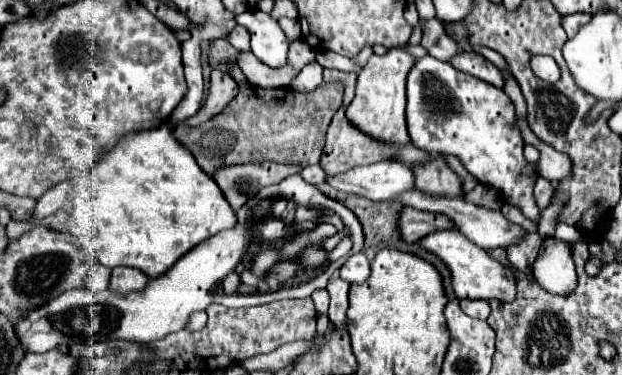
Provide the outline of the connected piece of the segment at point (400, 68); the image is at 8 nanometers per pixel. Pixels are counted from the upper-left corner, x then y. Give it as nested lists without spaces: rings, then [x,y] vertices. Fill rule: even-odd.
[[[392,46],[384,56],[372,56],[368,64],[358,74],[356,98],[346,110],[346,116],[356,128],[368,132],[368,136],[390,142],[390,144],[408,144],[406,130],[406,76],[414,66],[416,58],[406,50],[406,46]]]

